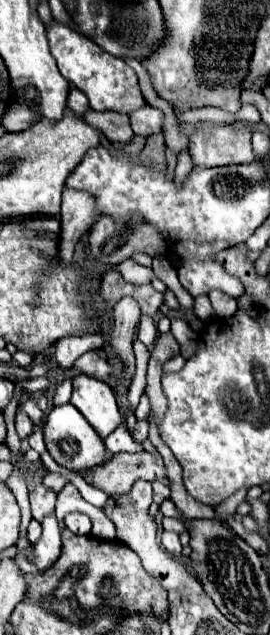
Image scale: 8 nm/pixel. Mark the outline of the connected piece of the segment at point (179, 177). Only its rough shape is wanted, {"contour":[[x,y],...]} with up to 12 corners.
{"contour":[[187,150],[177,158],[175,184],[181,186],[193,170]]}

